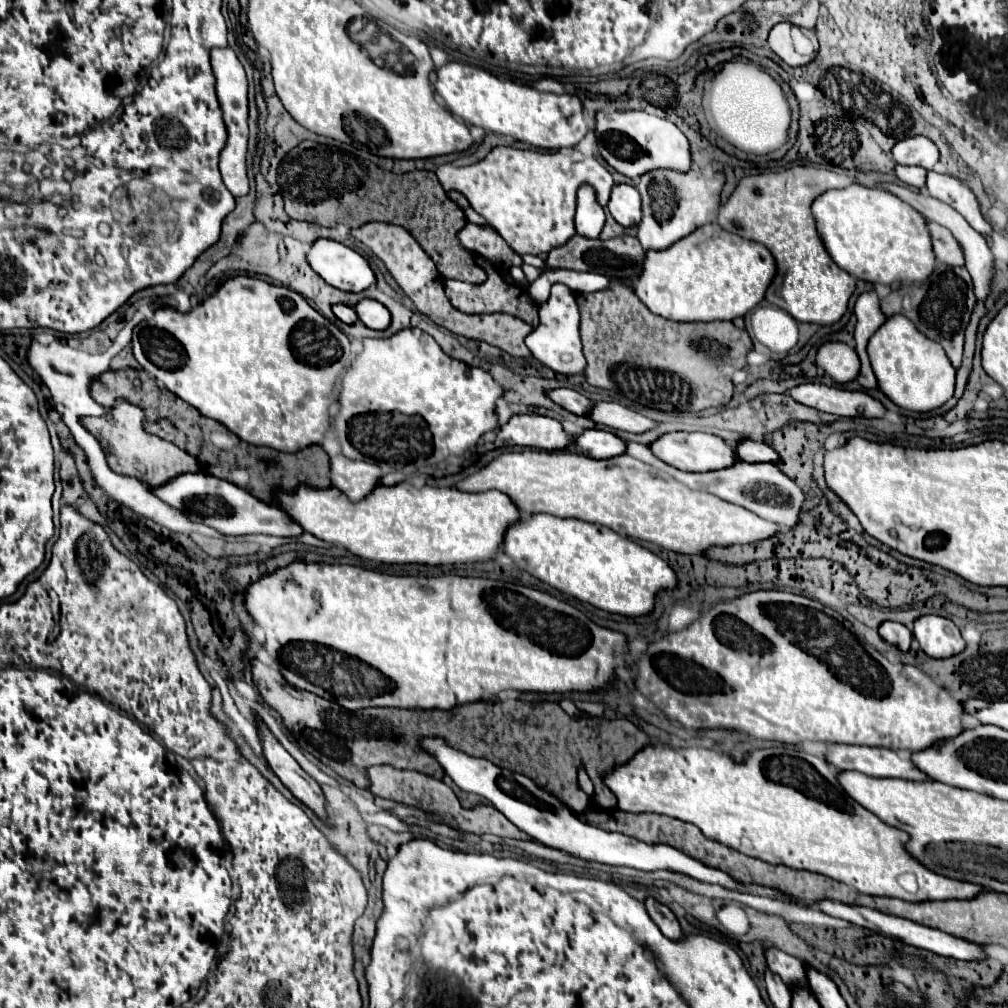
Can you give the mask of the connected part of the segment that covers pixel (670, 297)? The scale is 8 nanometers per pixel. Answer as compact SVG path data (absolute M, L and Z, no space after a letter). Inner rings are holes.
M706 224L666 250L648 250L642 272L626 284L652 314L678 322L712 322L748 314L764 298L774 274L774 256L766 246Z

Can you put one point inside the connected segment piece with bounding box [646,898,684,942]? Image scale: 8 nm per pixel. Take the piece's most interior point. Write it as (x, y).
(662, 915)

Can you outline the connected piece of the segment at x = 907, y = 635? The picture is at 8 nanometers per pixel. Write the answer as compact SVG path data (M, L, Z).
M886 622L886 624L880 624L878 634L882 636L882 640L886 640L886 642L892 644L892 646L896 646L898 650L908 652L910 640L912 640L912 632L910 632L904 624L898 624L898 622Z

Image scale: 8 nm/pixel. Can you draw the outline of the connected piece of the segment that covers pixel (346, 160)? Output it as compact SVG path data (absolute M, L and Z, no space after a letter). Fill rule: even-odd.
M322 138L320 142L300 142L282 158L278 166L278 184L284 198L284 210L294 220L320 226L346 224L350 228L358 228L372 220L398 224L418 240L444 278L456 278L468 284L486 282L484 270L476 266L472 254L456 240L456 232L466 224L464 210L446 196L442 184L438 184L438 176L430 170L392 174L370 160L348 154L342 142ZM352 176L358 176L358 184L350 184Z

